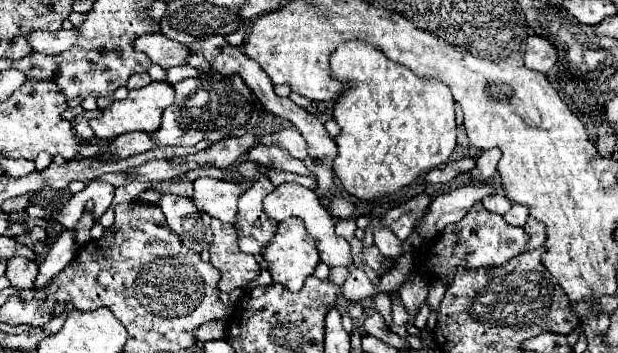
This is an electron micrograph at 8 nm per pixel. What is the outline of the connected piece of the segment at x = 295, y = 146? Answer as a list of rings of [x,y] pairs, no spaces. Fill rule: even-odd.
[[[283,129],[283,131],[273,133],[273,135],[264,135],[261,143],[263,145],[271,145],[271,147],[283,147],[295,159],[301,159],[301,161],[307,157],[307,143],[299,135],[297,129]]]

